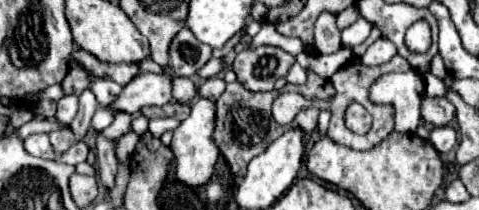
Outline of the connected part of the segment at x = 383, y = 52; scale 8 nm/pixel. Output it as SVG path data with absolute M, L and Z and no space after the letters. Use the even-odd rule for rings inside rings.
M387 38L375 40L375 42L367 48L367 52L361 56L361 62L367 64L367 66L377 66L377 64L389 62L391 56L397 54L395 48L393 48L393 52L391 52L391 46L393 46L393 44L391 44Z

